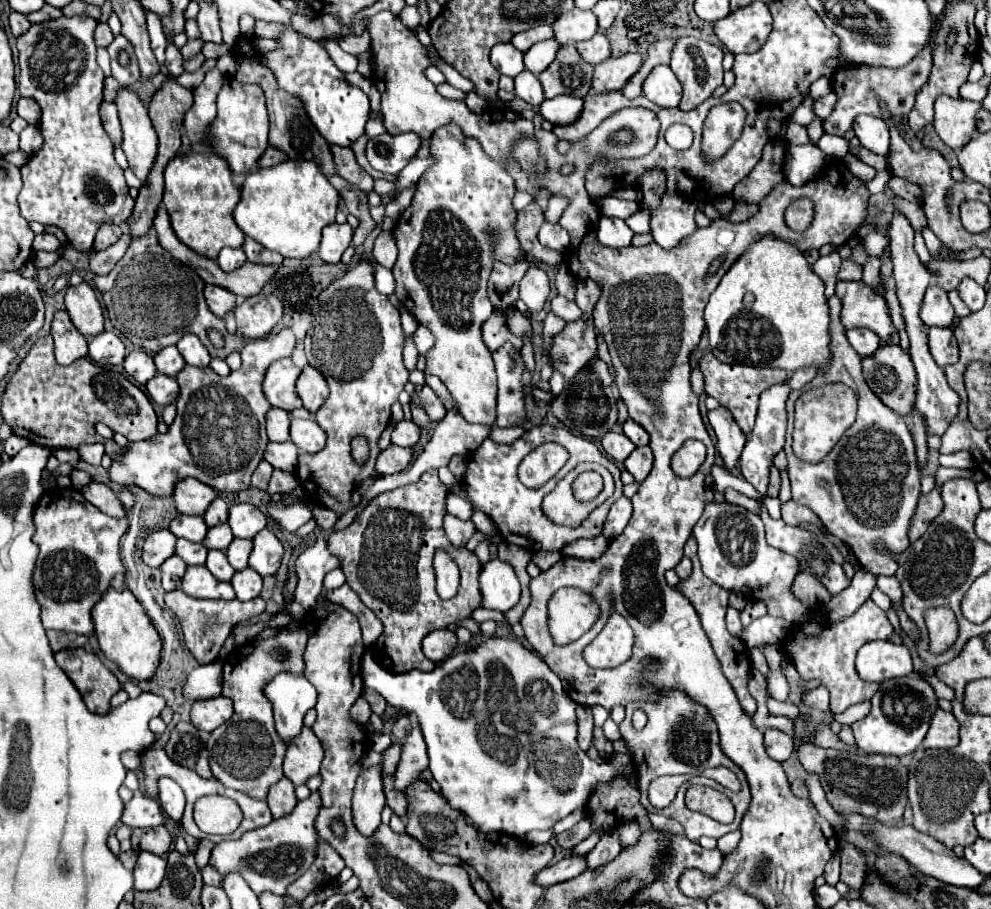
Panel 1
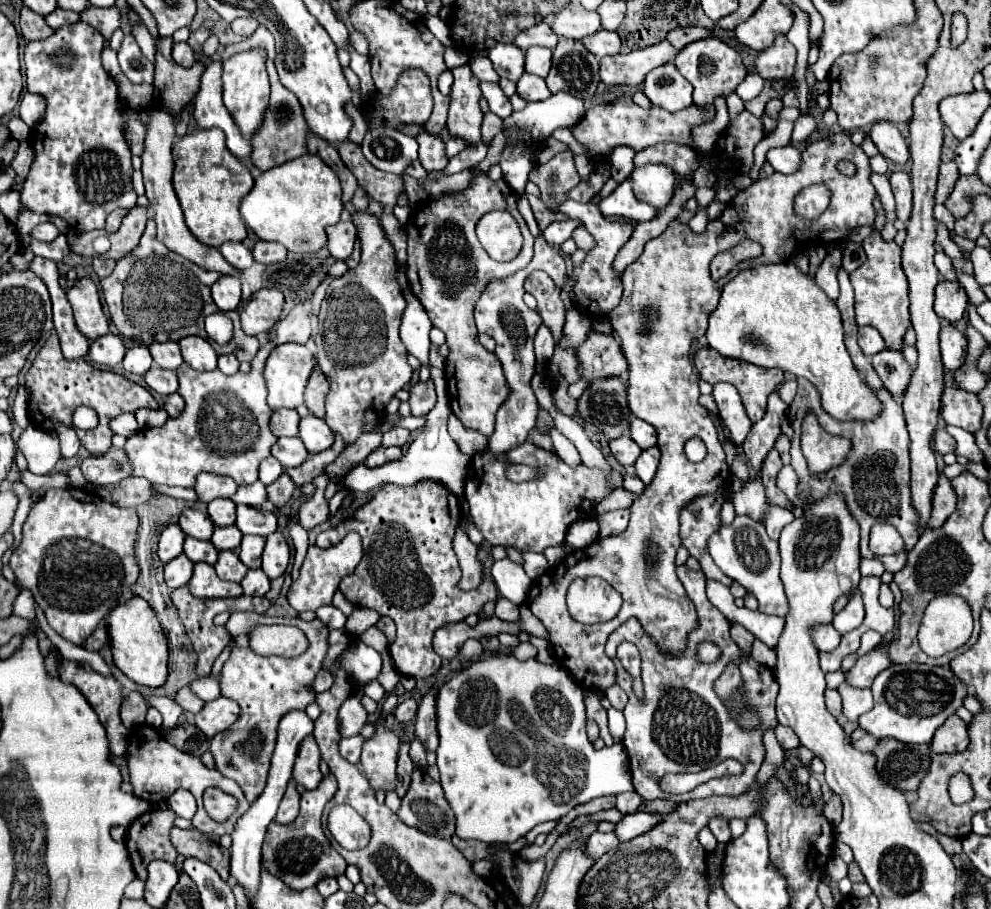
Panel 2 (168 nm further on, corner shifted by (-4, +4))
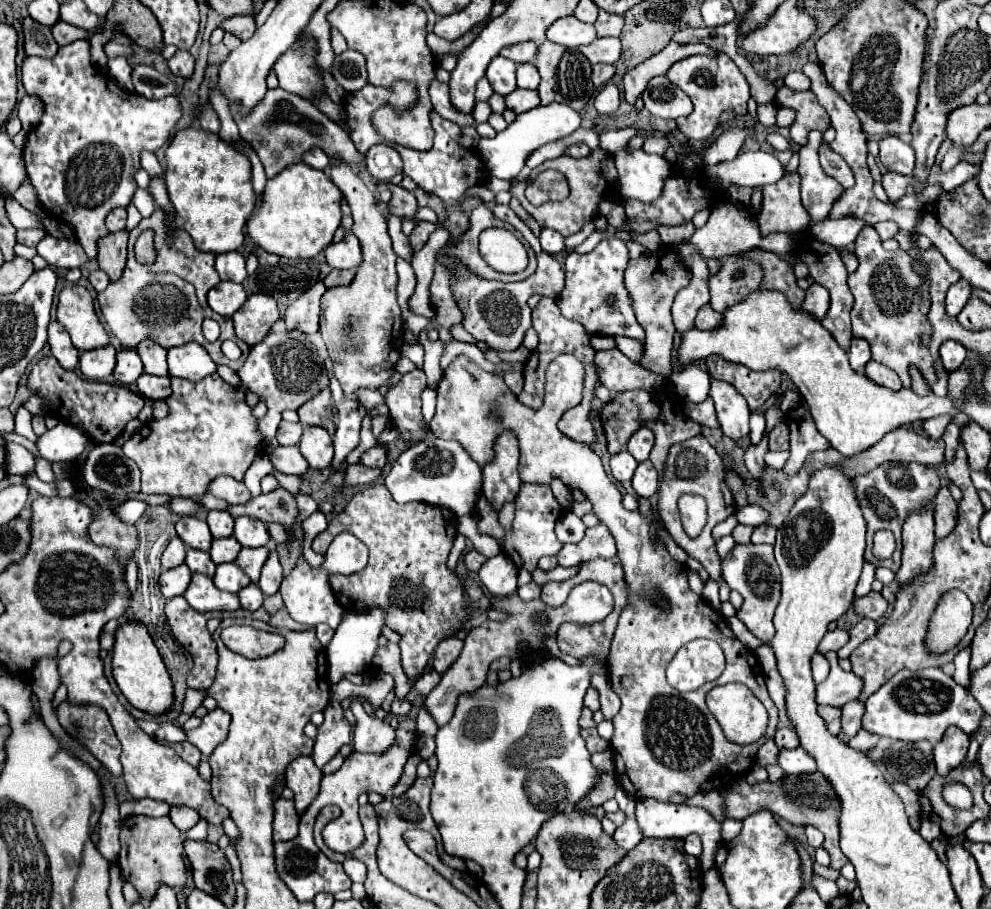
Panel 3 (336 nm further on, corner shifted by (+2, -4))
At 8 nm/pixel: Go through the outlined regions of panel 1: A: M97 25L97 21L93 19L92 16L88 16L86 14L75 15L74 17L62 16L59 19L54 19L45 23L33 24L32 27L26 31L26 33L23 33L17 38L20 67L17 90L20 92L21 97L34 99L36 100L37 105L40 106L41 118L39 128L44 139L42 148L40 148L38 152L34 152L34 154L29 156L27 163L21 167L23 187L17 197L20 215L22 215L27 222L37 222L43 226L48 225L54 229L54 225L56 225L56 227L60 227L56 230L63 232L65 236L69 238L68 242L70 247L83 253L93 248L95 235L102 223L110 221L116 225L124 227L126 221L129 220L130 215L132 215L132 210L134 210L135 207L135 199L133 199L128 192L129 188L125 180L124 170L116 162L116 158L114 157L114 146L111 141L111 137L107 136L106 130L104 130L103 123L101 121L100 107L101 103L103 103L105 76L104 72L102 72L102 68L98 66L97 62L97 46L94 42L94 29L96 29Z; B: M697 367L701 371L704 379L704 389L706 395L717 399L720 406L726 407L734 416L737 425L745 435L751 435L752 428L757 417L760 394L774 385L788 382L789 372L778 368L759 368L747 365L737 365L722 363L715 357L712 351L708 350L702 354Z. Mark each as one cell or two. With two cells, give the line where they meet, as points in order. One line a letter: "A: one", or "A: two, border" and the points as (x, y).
A: one
B: one

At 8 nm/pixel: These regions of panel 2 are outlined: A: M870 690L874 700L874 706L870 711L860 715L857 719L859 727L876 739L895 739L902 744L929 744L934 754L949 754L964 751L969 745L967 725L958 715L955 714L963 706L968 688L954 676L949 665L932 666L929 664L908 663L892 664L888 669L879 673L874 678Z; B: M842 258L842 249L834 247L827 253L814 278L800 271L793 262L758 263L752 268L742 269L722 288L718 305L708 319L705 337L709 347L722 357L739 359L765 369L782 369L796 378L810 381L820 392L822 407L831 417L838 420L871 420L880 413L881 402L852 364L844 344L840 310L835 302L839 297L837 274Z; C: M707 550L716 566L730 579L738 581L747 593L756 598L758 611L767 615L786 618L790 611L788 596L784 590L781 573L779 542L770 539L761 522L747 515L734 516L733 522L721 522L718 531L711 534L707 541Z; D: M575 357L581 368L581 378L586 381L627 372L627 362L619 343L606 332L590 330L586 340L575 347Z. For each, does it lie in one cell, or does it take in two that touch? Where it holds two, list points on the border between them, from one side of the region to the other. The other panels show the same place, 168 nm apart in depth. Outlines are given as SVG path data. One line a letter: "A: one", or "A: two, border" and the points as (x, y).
A: two, border (954, 714), (933, 733), (930, 744)
B: two, border (812, 278), (822, 290), (834, 302)
C: one
D: one

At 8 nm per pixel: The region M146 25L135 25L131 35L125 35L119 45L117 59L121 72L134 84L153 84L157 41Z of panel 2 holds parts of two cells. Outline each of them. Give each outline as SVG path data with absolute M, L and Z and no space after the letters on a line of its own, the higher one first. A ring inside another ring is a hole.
M143 23L135 25L132 34L134 35L135 41L138 43L138 46L142 50L145 58L152 64L155 64L158 43L153 39L152 35L148 33L148 29L146 28L146 25Z
M133 34L125 35L117 52L121 72L134 84L153 84L155 64L143 55Z

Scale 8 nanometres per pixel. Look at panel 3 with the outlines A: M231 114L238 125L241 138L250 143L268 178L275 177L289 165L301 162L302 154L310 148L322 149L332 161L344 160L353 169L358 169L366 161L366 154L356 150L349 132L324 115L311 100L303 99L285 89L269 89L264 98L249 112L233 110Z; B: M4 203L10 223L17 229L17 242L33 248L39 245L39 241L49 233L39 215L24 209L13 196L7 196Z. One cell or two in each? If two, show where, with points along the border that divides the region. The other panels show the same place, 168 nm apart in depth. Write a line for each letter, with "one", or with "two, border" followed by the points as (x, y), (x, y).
A: one
B: two, border (17, 231), (23, 228), (36, 227), (46, 234)

